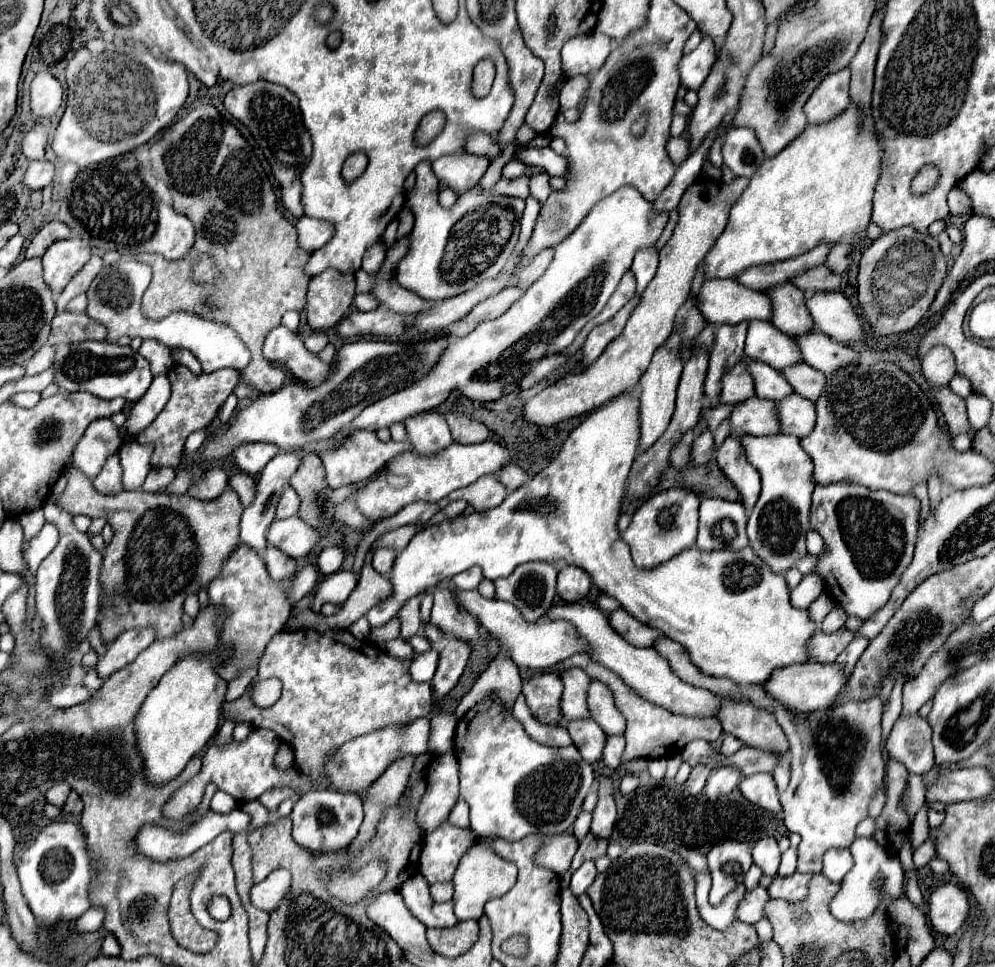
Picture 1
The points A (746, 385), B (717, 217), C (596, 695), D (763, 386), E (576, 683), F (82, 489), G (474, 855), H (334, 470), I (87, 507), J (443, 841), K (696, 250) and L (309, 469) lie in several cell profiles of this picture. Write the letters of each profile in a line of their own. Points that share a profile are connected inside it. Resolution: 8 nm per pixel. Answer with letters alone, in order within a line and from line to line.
A
B K
C
D
E
F I
G
H
J
L

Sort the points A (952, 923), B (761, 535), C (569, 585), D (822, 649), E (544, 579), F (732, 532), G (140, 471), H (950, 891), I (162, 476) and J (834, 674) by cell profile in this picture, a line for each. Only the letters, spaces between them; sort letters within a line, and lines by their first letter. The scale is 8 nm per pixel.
A H
B
C
D
E
F
G
I
J

